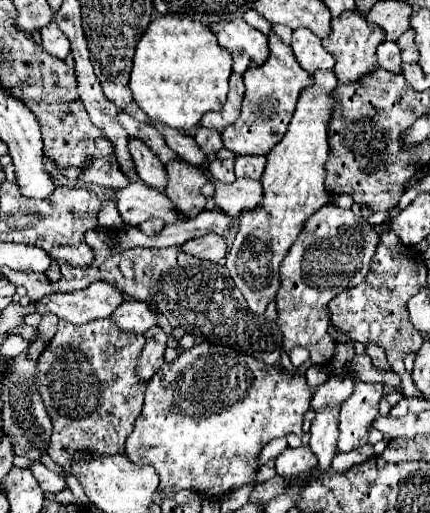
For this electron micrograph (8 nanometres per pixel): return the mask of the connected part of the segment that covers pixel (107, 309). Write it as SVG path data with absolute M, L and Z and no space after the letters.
M103 281L89 285L83 291L75 293L51 293L37 303L37 313L55 313L59 319L87 323L93 319L109 317L123 301L119 291Z

